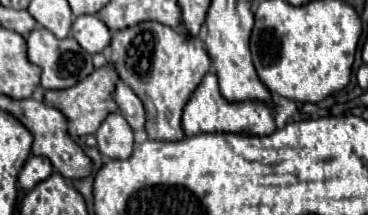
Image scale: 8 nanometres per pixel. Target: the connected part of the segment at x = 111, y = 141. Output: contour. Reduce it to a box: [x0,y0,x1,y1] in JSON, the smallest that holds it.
[97,112,133,160]

